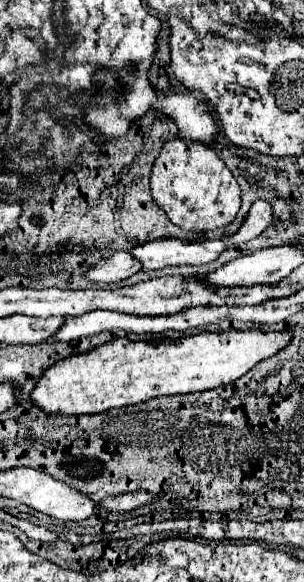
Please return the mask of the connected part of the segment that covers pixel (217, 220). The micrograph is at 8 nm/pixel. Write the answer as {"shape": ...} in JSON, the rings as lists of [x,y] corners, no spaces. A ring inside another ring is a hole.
{"shape":[[[180,139],[166,141],[156,163],[154,163],[150,181],[152,181],[150,187],[152,187],[154,201],[158,203],[160,209],[166,211],[168,219],[178,227],[192,229],[192,231],[208,231],[208,229],[216,229],[216,227],[226,227],[234,221],[236,213],[240,211],[240,185],[238,185],[238,181],[228,171],[224,161],[212,151],[212,147],[208,147],[204,143],[184,143]]]}

